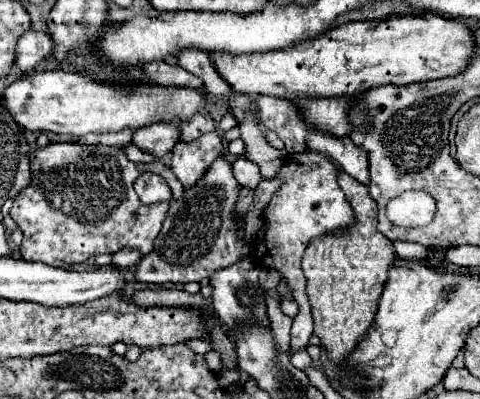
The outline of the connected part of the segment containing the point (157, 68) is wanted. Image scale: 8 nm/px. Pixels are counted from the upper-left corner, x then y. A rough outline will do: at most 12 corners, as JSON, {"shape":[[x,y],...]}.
{"shape":[[150,62],[152,82],[202,90],[202,80],[178,64]]}

